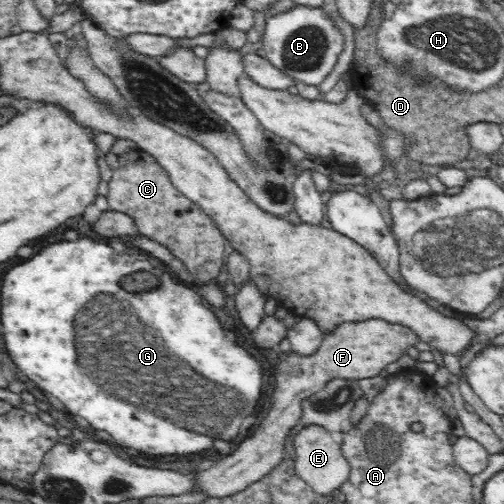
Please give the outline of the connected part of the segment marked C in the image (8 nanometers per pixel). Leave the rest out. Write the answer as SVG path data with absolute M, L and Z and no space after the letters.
M134 148L120 153L117 158L119 168L113 172L105 196L109 208L129 215L140 236L158 240L168 248L185 265L196 284L215 281L223 267L227 241L212 218L173 186L159 161L150 153Z

